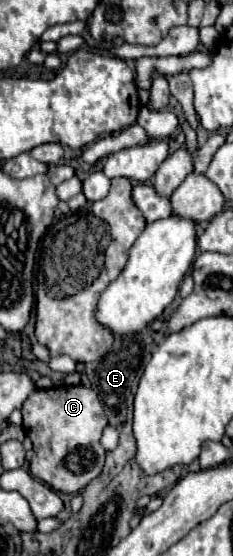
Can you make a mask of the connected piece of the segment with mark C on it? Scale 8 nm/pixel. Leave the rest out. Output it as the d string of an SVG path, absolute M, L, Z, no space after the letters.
M51 387L35 389L21 407L23 429L33 441L35 457L31 473L61 493L79 493L103 469L103 447L99 443L107 415L91 387Z

